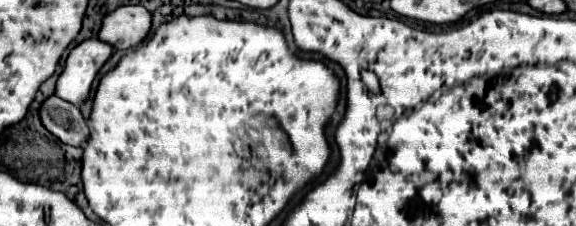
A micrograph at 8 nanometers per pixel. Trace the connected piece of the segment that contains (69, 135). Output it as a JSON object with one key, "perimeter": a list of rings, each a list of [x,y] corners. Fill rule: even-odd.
{"perimeter":[[[51,95],[41,103],[39,119],[47,131],[51,131],[57,139],[61,139],[67,145],[81,147],[87,139],[89,127],[79,107],[59,99],[57,95]]]}

